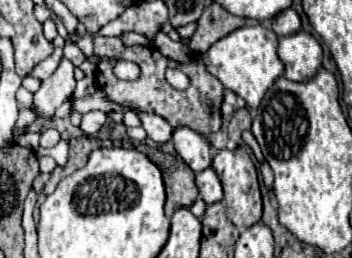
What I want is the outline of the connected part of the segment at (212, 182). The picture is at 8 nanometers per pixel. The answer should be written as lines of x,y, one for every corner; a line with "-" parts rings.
207,168
201,174
197,174
197,188
199,188
199,194
205,200
205,204
215,204
215,202
223,200
221,182
213,168

